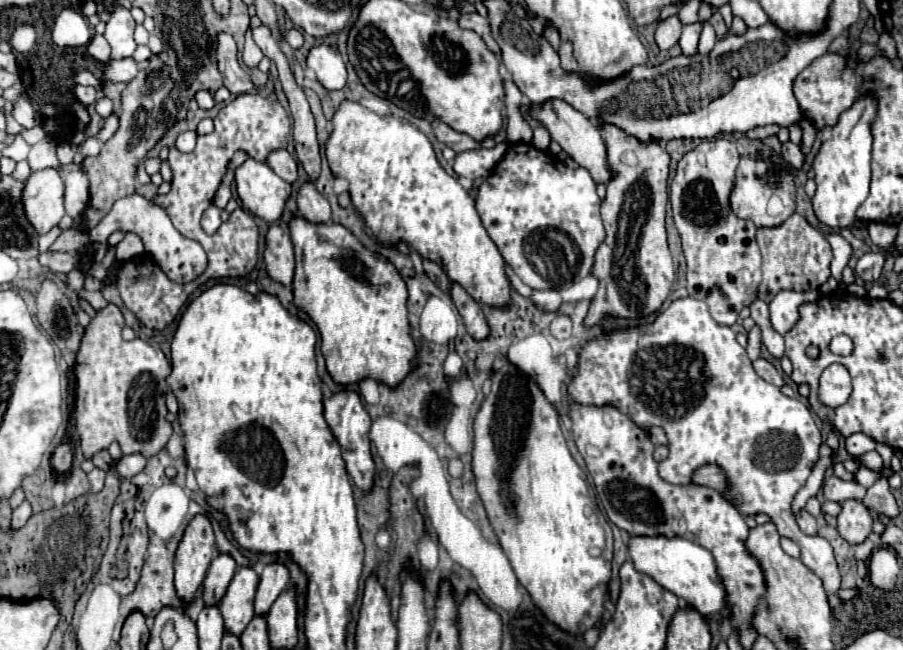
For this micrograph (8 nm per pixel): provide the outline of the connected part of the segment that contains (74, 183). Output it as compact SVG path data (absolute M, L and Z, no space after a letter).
M72 170L64 178L64 208L70 218L82 216L88 204L88 178L80 170Z

